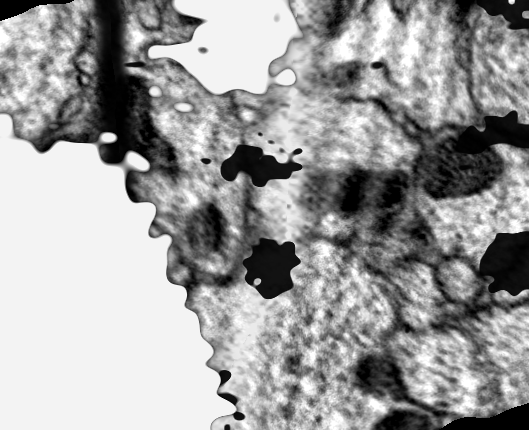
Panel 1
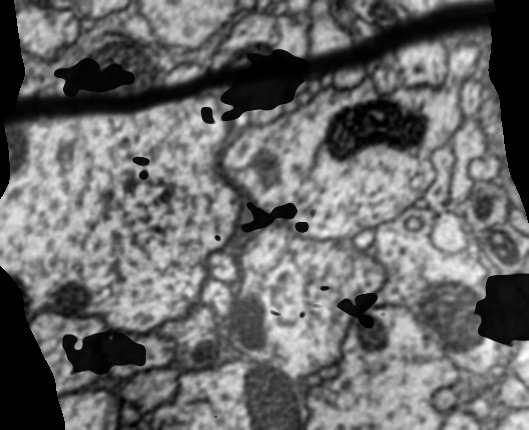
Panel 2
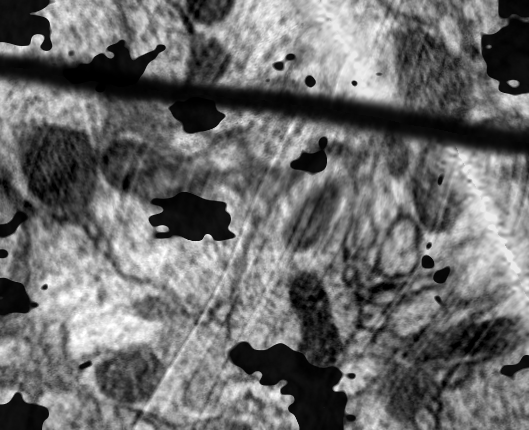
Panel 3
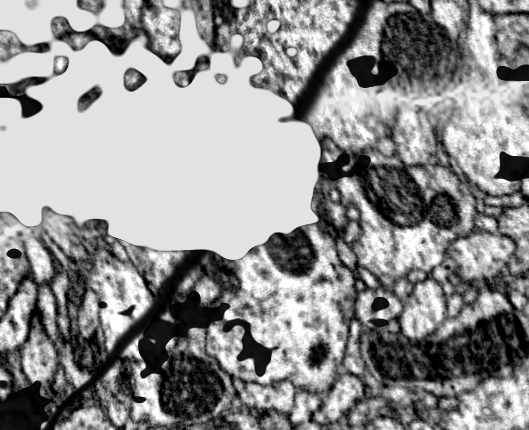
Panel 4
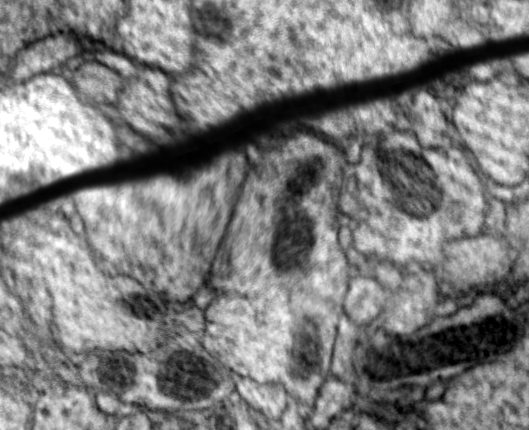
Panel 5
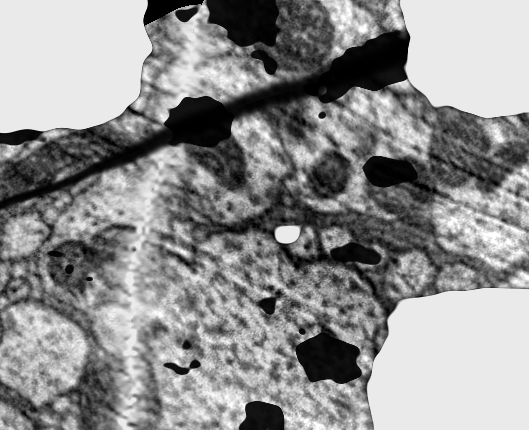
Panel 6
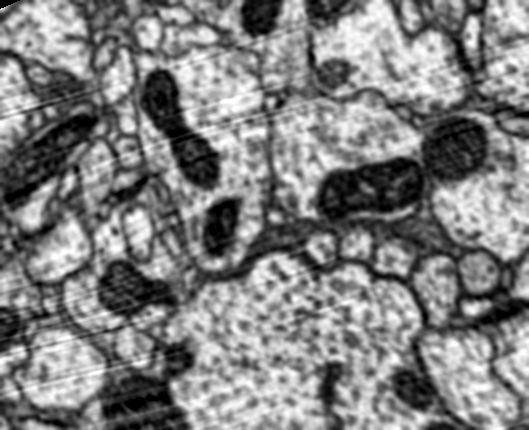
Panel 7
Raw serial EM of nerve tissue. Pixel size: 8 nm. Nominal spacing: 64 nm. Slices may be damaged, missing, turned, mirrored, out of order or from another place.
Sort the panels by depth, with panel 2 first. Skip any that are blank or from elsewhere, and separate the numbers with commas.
2, 1, 3, 7, 5, 4, 6

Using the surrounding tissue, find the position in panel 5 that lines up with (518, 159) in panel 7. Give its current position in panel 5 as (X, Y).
(4, 174)

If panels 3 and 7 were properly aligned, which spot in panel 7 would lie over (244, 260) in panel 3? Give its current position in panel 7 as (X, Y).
(270, 159)

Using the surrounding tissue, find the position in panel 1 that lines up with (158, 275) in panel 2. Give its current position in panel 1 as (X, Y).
(335, 284)

